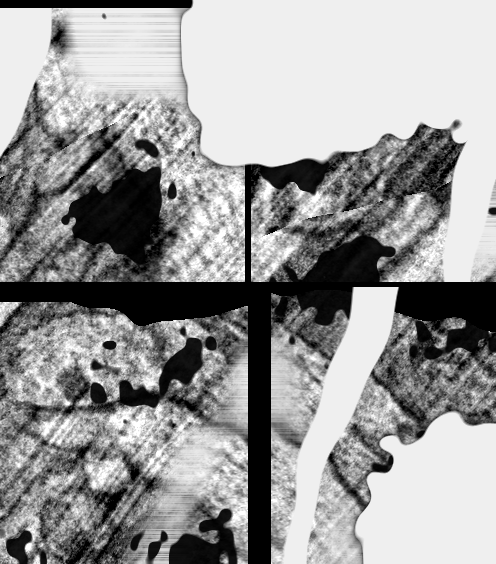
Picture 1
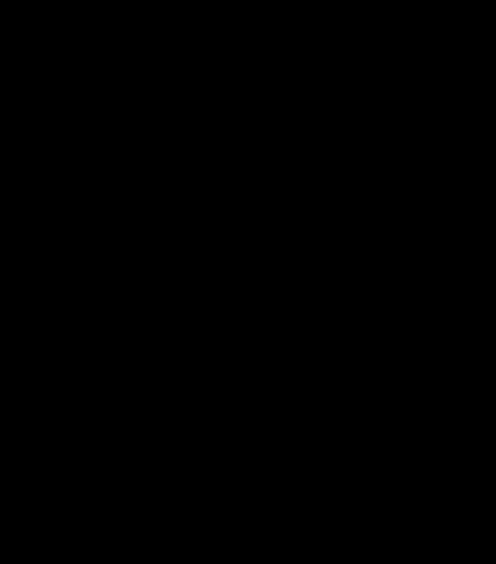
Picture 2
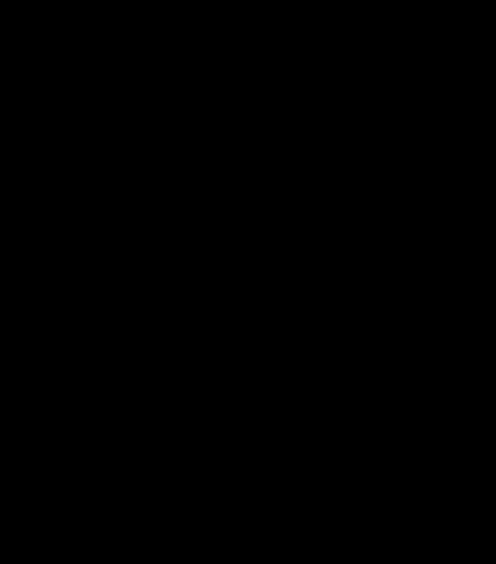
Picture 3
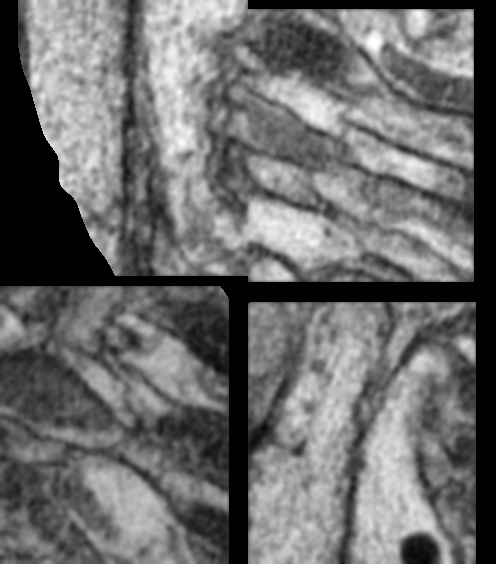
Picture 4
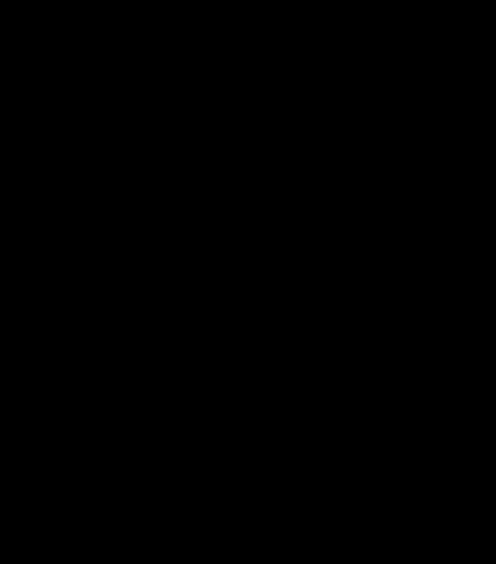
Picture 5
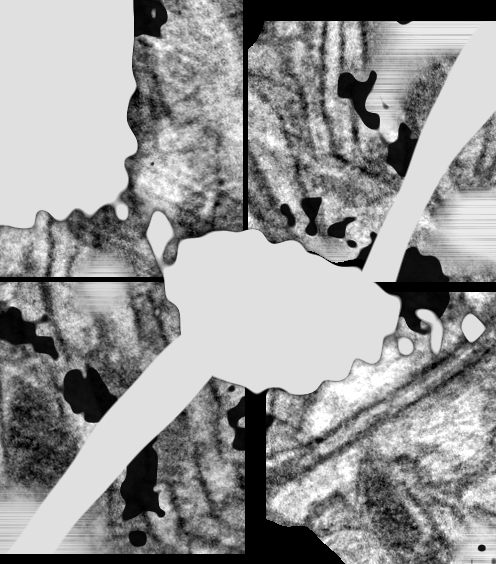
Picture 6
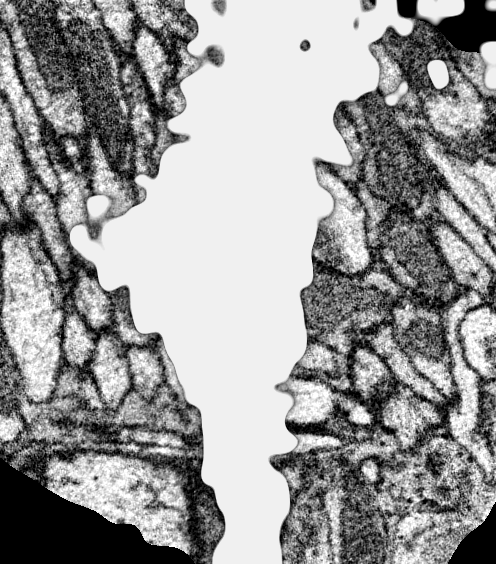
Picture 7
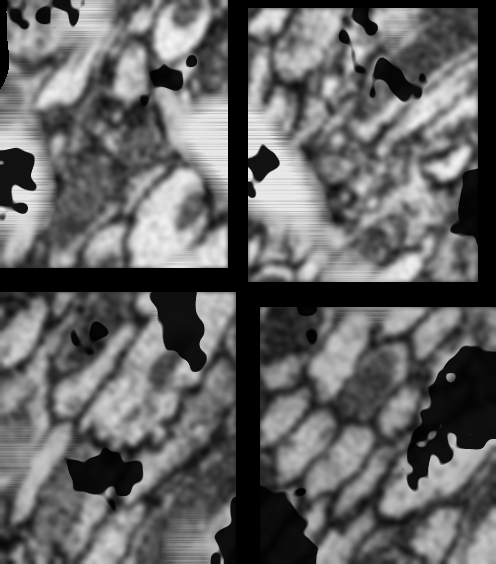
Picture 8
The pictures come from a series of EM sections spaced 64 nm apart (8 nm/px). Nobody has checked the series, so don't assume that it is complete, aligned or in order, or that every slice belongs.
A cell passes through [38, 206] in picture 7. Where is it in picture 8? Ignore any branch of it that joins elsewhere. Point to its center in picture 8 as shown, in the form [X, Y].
[364, 485]

